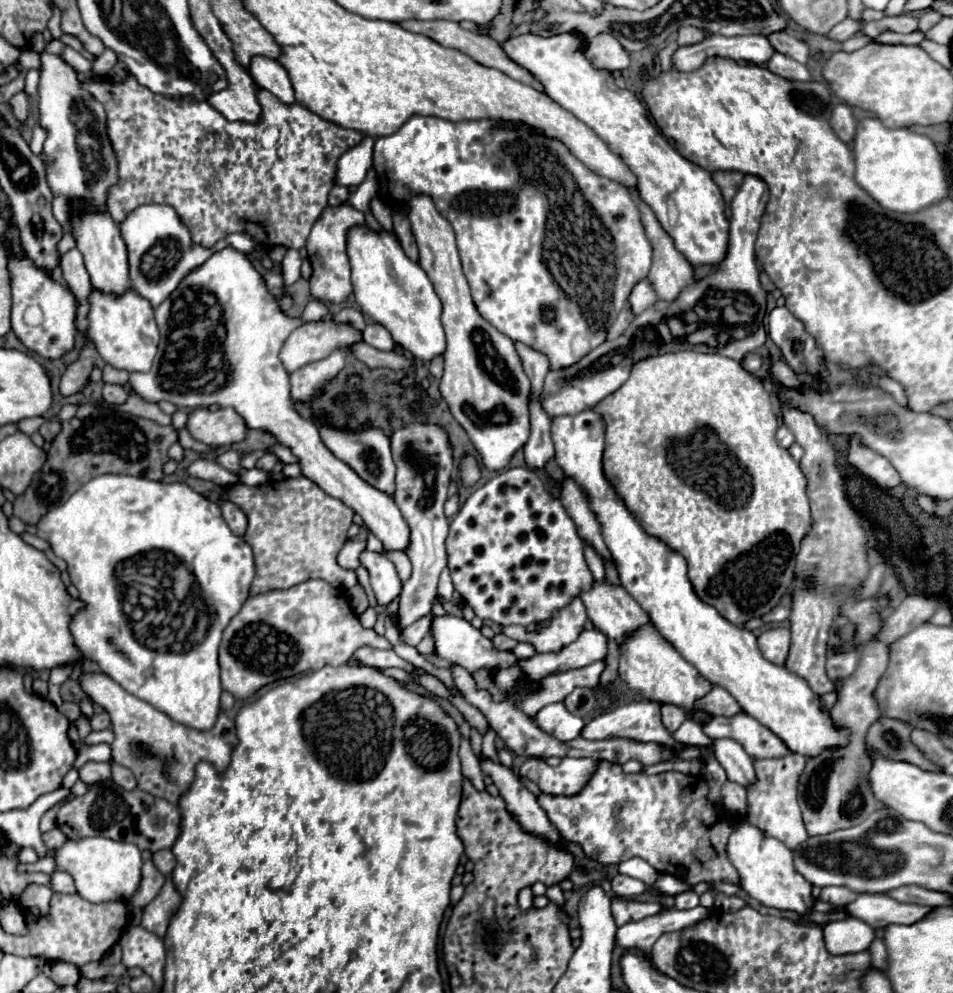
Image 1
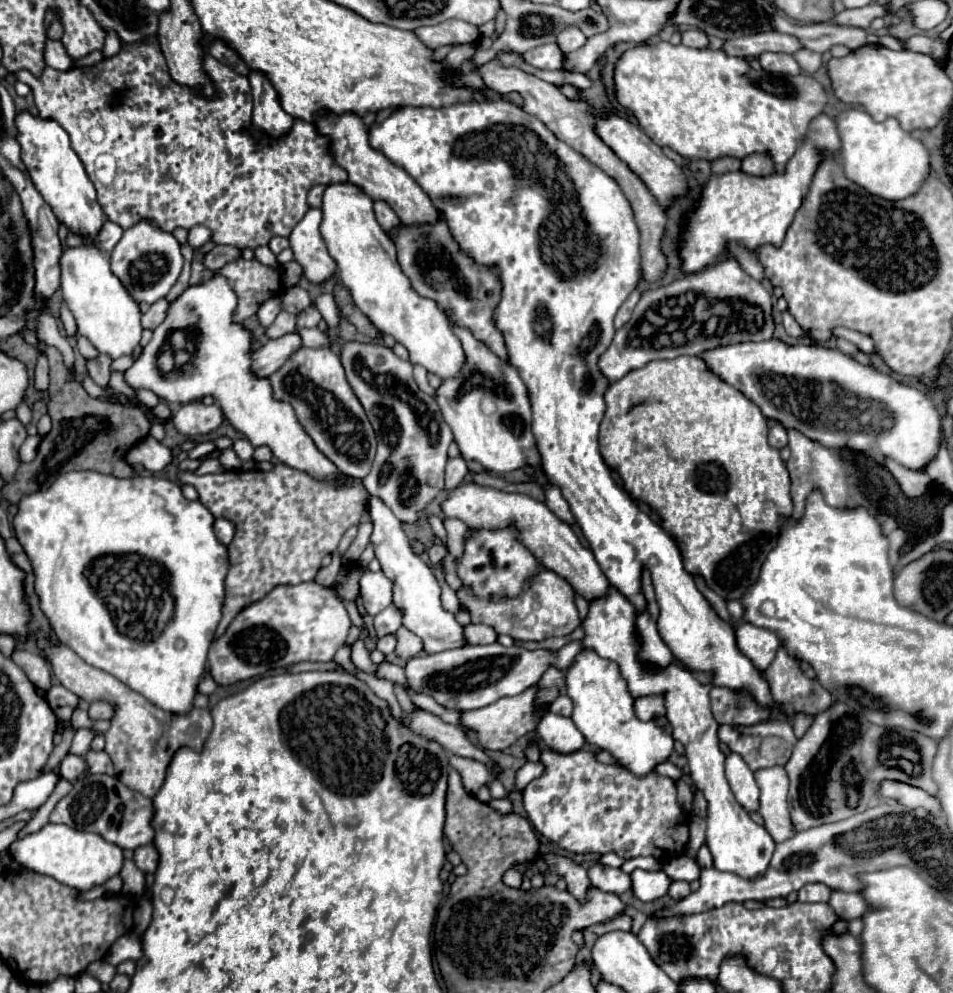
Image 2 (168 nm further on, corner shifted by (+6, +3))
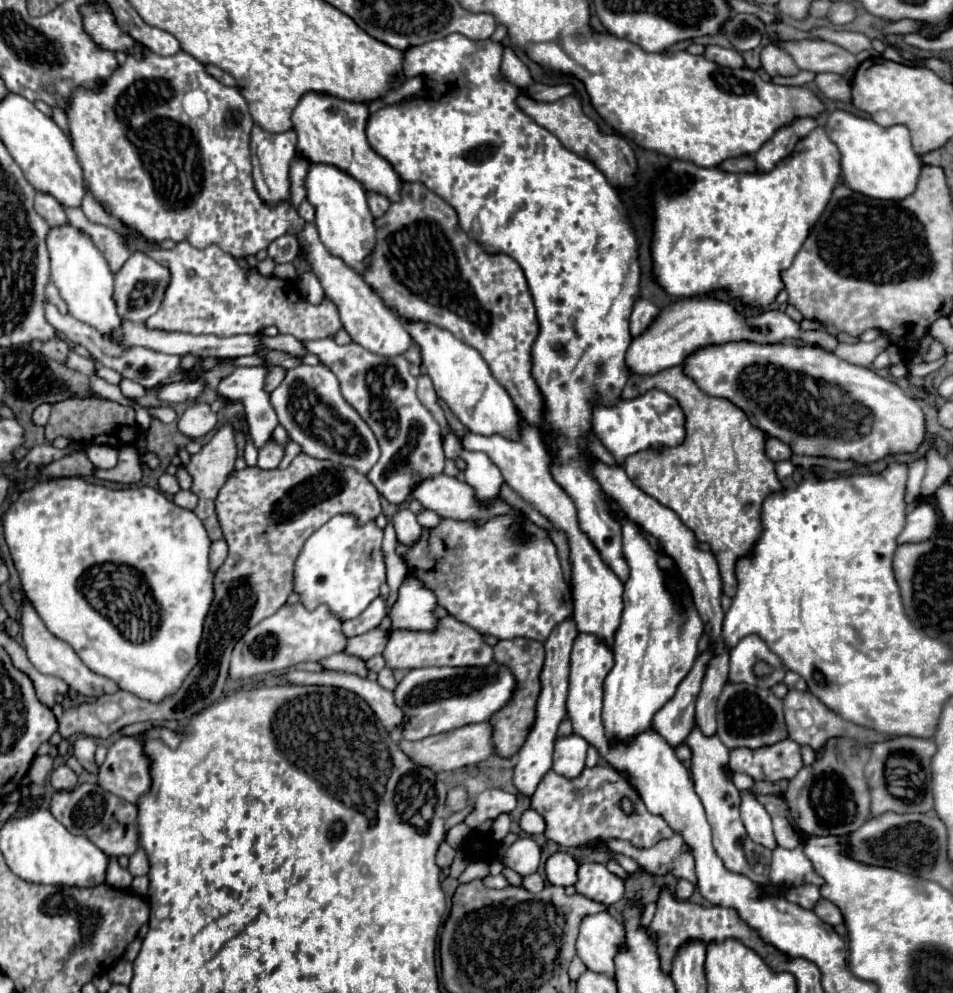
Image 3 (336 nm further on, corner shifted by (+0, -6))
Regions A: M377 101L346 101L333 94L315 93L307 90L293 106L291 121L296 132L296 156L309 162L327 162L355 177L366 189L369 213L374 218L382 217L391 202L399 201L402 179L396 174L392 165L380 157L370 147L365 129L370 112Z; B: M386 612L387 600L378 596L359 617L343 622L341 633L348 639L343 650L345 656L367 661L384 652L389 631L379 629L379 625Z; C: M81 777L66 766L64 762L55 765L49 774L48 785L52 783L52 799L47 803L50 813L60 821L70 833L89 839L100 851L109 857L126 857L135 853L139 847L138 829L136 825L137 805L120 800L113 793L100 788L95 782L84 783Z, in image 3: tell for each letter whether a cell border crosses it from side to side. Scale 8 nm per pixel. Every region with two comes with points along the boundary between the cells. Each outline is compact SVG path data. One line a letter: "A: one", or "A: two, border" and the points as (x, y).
A: two, border (366, 192), (368, 190), (379, 192), (390, 202)
B: two, border (378, 627), (370, 628), (362, 634), (348, 639)
C: two, border (80, 782), (72, 788), (55, 789), (52, 791)

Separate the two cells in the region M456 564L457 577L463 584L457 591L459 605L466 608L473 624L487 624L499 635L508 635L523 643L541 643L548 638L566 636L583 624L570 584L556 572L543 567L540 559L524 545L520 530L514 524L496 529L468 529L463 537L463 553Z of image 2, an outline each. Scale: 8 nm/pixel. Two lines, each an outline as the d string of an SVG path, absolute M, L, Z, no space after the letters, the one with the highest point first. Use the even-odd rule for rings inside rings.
M514 524L496 529L468 529L463 537L463 553L456 564L457 577L468 594L475 599L489 599L493 602L514 599L524 594L543 568L540 559L522 542L520 530Z
M544 567L538 573L538 577L534 580L533 585L527 587L524 594L517 596L517 598L502 599L498 602L493 602L489 599L475 599L463 587L460 587L457 591L457 596L459 605L464 606L470 614L471 623L487 624L487 626L494 628L499 635L508 635L514 641L523 643L541 643L548 638L566 636L583 624L583 619L579 616L578 607L575 604L575 593L570 584L558 576L556 572L552 572Z

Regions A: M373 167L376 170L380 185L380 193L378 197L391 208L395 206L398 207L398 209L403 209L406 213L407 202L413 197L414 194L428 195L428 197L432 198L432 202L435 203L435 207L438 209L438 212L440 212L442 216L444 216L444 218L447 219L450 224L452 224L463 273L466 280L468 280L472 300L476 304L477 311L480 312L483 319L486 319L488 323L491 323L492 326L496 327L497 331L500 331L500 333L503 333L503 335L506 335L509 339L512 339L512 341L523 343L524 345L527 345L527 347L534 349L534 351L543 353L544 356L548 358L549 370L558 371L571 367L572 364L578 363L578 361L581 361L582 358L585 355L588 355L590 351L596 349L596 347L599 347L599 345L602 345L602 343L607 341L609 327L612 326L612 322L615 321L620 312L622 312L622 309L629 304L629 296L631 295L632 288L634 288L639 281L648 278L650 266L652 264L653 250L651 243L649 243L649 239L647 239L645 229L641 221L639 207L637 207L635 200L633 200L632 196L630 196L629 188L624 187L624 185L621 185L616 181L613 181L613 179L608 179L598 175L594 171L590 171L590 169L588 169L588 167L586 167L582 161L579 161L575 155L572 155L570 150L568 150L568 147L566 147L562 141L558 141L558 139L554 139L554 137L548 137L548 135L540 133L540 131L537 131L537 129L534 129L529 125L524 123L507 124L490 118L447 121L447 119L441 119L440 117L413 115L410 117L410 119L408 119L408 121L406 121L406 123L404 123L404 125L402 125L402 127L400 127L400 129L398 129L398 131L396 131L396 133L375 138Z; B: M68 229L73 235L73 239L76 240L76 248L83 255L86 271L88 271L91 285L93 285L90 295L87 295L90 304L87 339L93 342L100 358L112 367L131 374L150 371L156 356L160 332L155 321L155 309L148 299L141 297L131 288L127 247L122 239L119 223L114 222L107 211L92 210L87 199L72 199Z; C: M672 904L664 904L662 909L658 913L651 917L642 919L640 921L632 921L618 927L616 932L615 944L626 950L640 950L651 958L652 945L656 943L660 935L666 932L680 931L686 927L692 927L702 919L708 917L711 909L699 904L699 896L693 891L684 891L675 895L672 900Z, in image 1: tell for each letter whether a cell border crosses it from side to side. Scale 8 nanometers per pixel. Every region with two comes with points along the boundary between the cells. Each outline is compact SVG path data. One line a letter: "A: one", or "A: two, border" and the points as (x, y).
A: one
B: two, border (93, 288), (112, 293), (119, 293), (130, 288)
C: two, border (671, 904), (681, 909), (691, 908), (698, 904)

